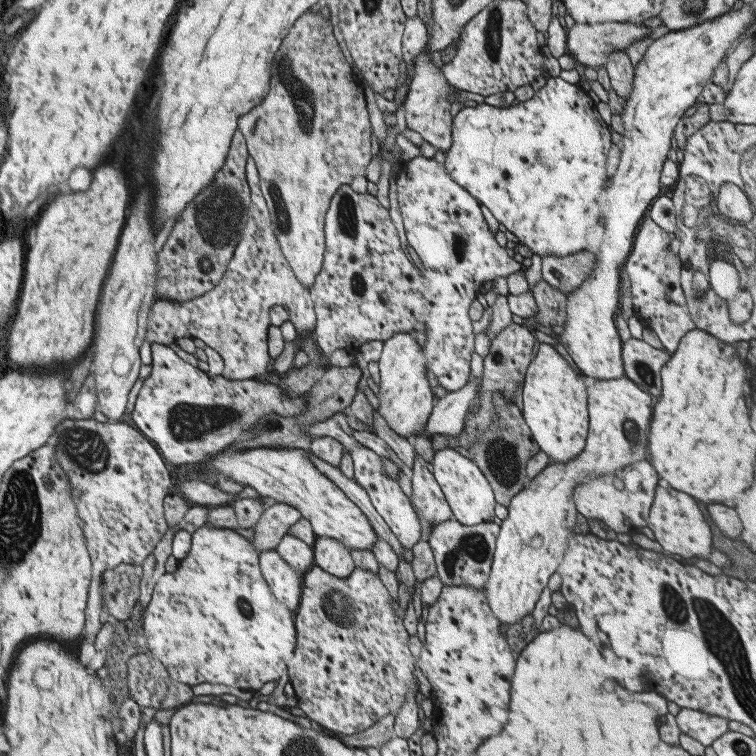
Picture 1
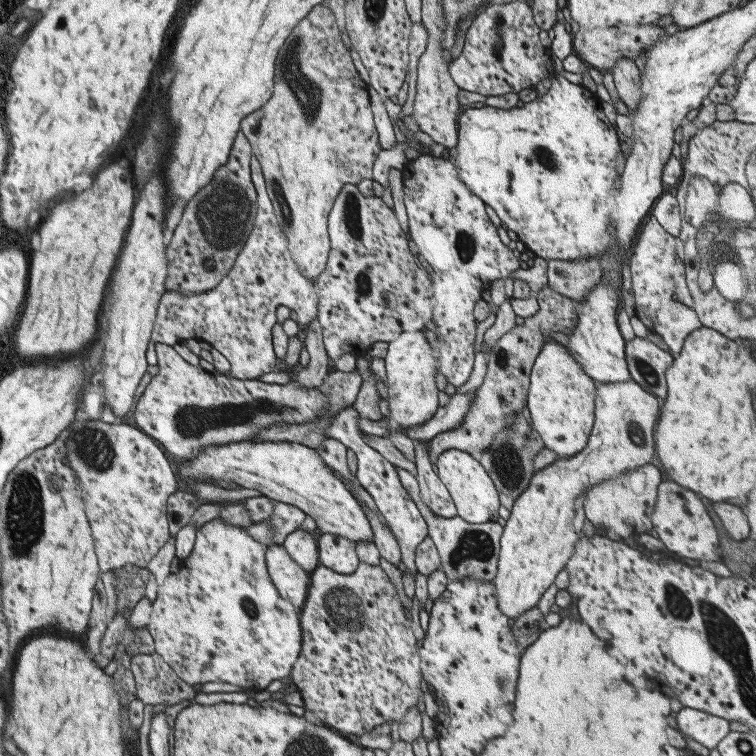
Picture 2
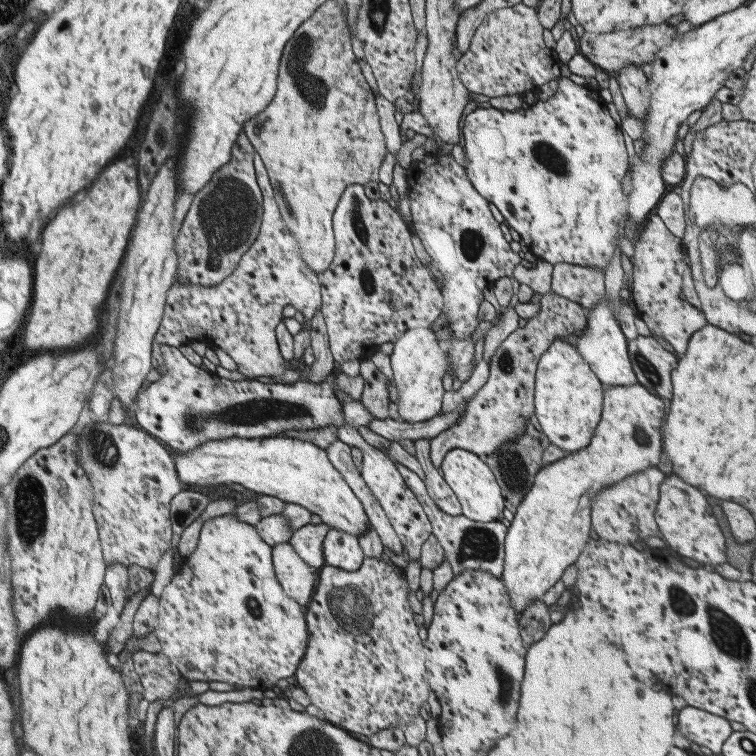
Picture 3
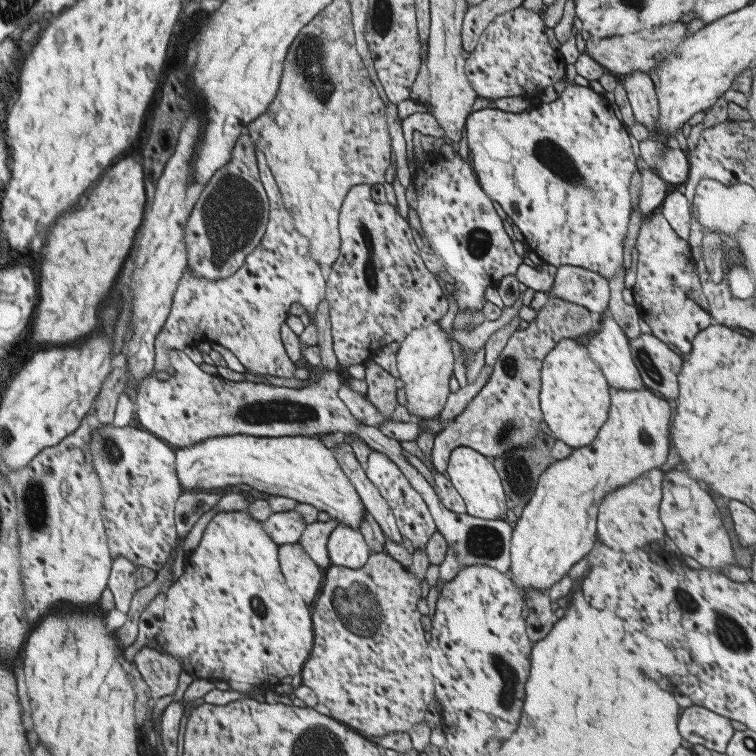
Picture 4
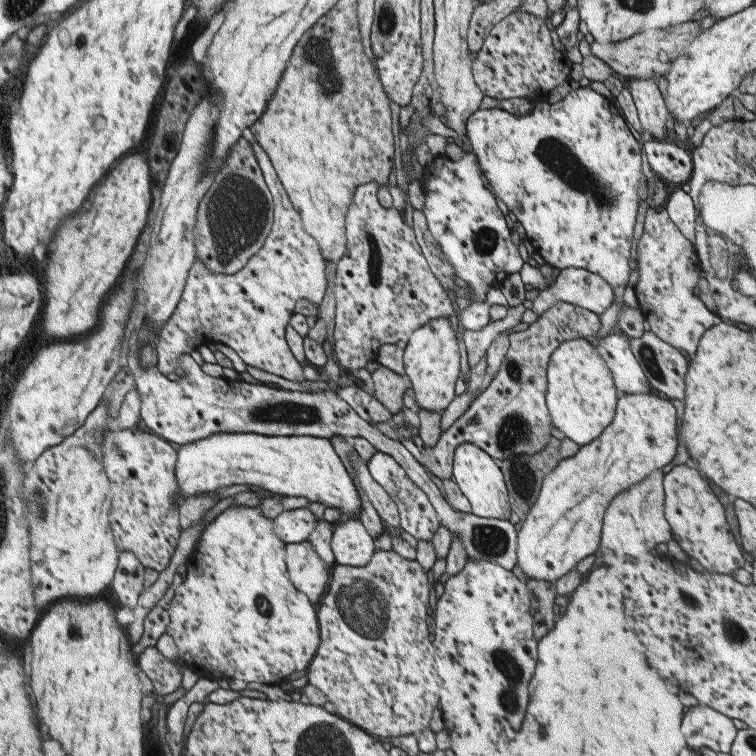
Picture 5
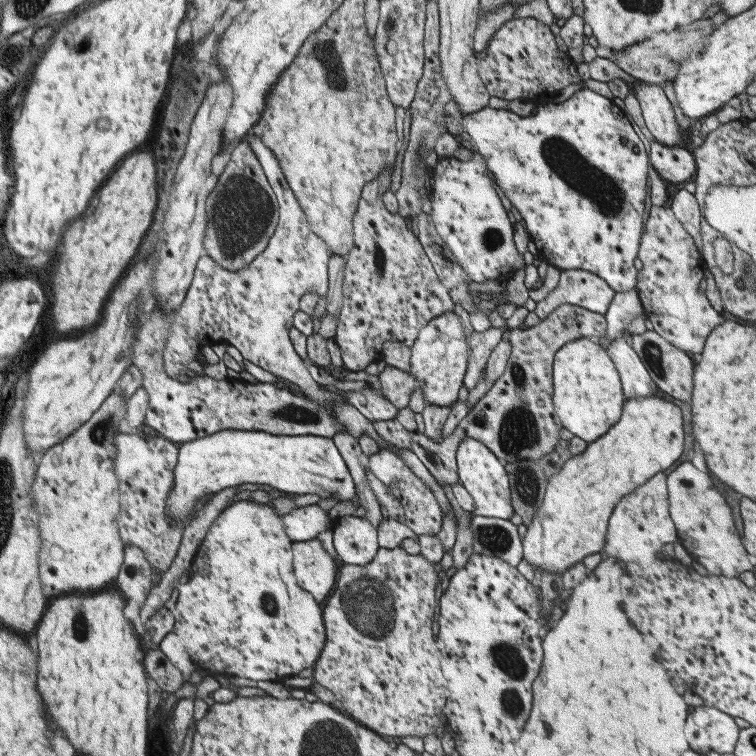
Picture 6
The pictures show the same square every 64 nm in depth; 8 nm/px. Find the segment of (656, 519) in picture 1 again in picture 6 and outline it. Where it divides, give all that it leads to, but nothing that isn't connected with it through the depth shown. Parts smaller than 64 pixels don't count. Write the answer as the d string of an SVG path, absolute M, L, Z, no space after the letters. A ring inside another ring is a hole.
M683 462L671 474L667 474L665 486L669 506L667 512L675 526L677 540L687 554L707 570L707 574L737 578L741 572L753 570L753 556L747 554L733 528L731 510L727 508L721 494L713 488L711 478L705 472L695 470L689 462Z

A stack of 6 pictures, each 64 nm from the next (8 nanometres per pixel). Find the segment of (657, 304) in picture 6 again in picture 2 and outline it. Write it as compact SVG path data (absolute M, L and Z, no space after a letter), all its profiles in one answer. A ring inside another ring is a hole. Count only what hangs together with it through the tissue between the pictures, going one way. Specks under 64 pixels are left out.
M649 214L645 218L643 226L639 228L639 234L633 242L629 264L627 264L629 272L631 272L631 294L633 294L633 302L635 302L635 316L645 324L645 328L649 332L661 336L661 340L669 348L671 358L677 358L687 334L701 328L697 314L691 308L687 308L685 304L673 300L675 280L669 278L669 272L673 268L675 258L677 258L675 256L675 238L669 236L657 224L657 220Z

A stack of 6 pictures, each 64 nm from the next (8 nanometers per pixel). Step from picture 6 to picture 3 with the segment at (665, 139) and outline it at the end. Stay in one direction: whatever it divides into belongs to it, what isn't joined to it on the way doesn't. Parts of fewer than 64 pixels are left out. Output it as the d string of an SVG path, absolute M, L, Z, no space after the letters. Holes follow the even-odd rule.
M627 64L625 68L613 72L613 76L619 84L629 116L643 118L647 114L649 96L651 96L651 92L647 90L647 78L643 76L643 72L635 64Z

